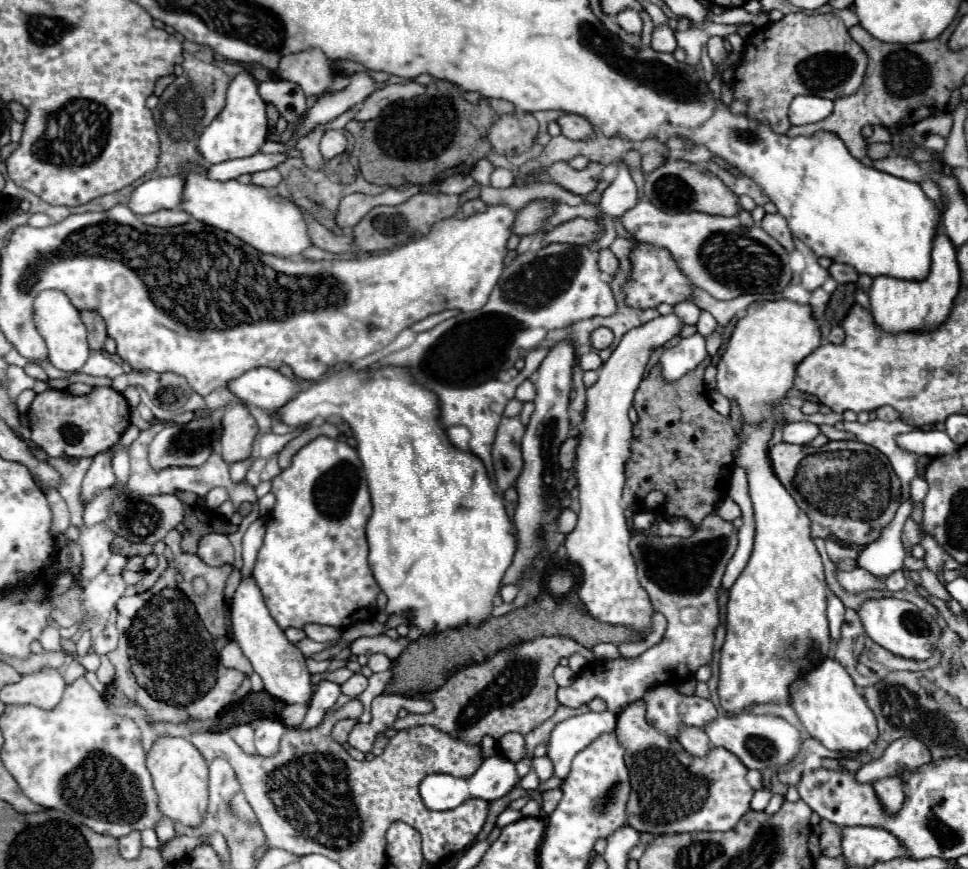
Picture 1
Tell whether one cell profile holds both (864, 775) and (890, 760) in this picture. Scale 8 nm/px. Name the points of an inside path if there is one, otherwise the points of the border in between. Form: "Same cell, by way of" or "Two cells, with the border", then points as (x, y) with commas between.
Same cell, by way of (877, 769)

